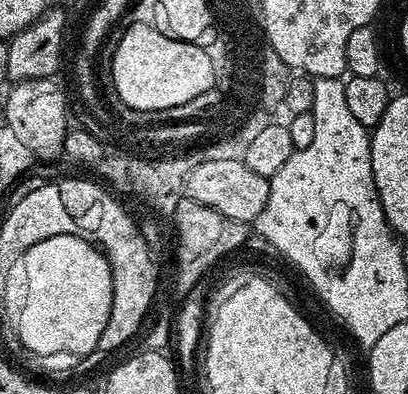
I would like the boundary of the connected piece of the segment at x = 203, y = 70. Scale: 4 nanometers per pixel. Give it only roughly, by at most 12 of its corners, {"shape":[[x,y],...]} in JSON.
{"shape":[[136,22],[110,77],[133,113],[215,82],[212,52]]}

